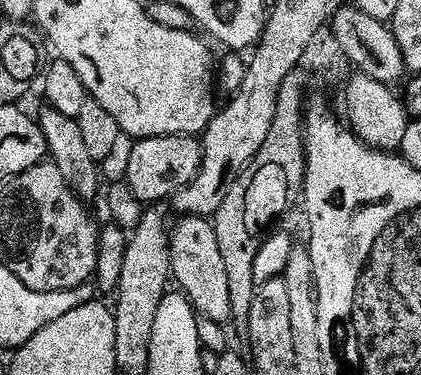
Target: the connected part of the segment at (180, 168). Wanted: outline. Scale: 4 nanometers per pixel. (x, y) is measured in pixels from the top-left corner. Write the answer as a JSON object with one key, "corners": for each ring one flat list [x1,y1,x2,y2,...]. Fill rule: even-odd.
{"corners":[[158,136,135,140,125,183,143,206,170,201,197,178,203,166,203,145,194,136]]}

